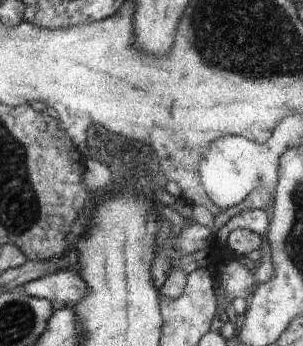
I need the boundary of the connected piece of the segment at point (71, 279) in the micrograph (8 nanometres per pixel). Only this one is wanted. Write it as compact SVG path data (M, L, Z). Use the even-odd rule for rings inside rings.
M62 270L25 283L20 293L51 302L76 303L85 296L85 290L82 277Z

